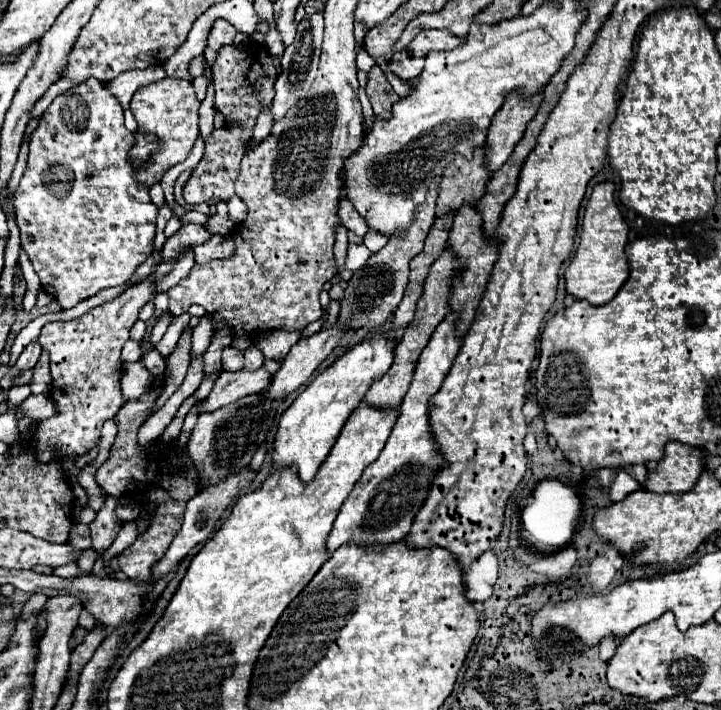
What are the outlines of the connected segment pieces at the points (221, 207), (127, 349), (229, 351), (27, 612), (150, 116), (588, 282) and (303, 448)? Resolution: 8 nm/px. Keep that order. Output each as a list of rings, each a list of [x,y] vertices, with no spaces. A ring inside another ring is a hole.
[[[217,203],[217,213],[209,219],[209,233],[211,235],[227,235],[234,228],[234,223],[229,221],[227,203]]]
[[[127,341],[125,343],[125,347],[123,347],[123,351],[121,351],[121,361],[127,365],[127,363],[137,363],[137,361],[141,361],[141,355],[143,355],[143,351],[141,351],[141,347],[139,347],[139,343],[135,343],[135,341]]]
[[[223,347],[223,369],[225,371],[241,371],[243,369],[243,351],[235,347]]]
[[[34,593],[24,604],[21,611],[21,619],[28,620],[35,612],[43,608],[48,597],[41,593]]]
[[[165,77],[161,81],[155,81],[151,85],[139,87],[133,97],[131,97],[131,113],[137,121],[137,133],[143,135],[157,135],[157,151],[149,155],[139,165],[133,165],[133,177],[137,183],[151,187],[161,181],[161,177],[177,163],[185,161],[187,155],[191,153],[197,137],[199,137],[199,111],[201,101],[195,95],[193,83],[187,79],[173,79]]]
[[[597,183],[593,187],[593,193],[585,205],[577,253],[569,263],[569,267],[565,269],[567,293],[573,295],[575,299],[589,301],[591,305],[609,303],[629,277],[629,265],[623,253],[629,229],[615,205],[613,191],[615,191],[613,183]]]
[[[371,337],[349,349],[343,357],[339,357],[331,367],[319,373],[309,387],[289,405],[289,409],[281,415],[277,435],[273,441],[273,469],[287,469],[295,467],[303,485],[315,477],[319,465],[329,455],[341,427],[349,419],[349,415],[359,407],[367,389],[373,385],[377,377],[391,367],[393,361],[393,347],[391,341],[385,337]]]

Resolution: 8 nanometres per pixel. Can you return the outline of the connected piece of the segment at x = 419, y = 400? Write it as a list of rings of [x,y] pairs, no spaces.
[[[447,315],[435,329],[431,341],[423,349],[409,391],[403,397],[399,417],[391,429],[387,445],[383,447],[377,461],[373,461],[353,487],[351,495],[341,505],[341,511],[335,519],[335,525],[327,537],[327,553],[333,555],[343,543],[353,541],[357,547],[387,547],[401,541],[415,519],[415,513],[423,505],[433,473],[441,467],[441,455],[437,453],[429,417],[427,401],[433,393],[439,391],[443,377],[453,365],[455,355],[459,353],[461,341],[455,339],[455,315]]]

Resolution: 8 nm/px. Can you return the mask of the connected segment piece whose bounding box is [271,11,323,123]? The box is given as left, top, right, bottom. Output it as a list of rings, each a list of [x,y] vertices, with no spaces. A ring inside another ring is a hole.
[[[317,11],[313,15],[305,15],[301,19],[301,23],[297,25],[295,41],[285,49],[285,53],[281,57],[283,71],[277,75],[275,85],[273,85],[273,89],[275,89],[275,97],[273,97],[273,103],[271,103],[273,123],[277,123],[277,119],[281,119],[291,109],[291,105],[295,105],[299,99],[303,99],[307,95],[307,91],[311,89],[311,85],[315,81],[315,75],[317,75],[321,39],[323,39],[323,13]]]

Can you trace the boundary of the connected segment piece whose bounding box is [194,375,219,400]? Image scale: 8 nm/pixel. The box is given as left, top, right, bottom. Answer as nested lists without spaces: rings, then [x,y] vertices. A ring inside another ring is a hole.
[[[211,375],[207,378],[205,378],[201,382],[199,388],[194,393],[194,395],[196,395],[196,398],[198,400],[202,400],[209,395],[209,393],[211,392],[211,389],[213,388],[213,385],[214,385],[215,381],[218,379],[218,377],[219,377],[219,375]]]

